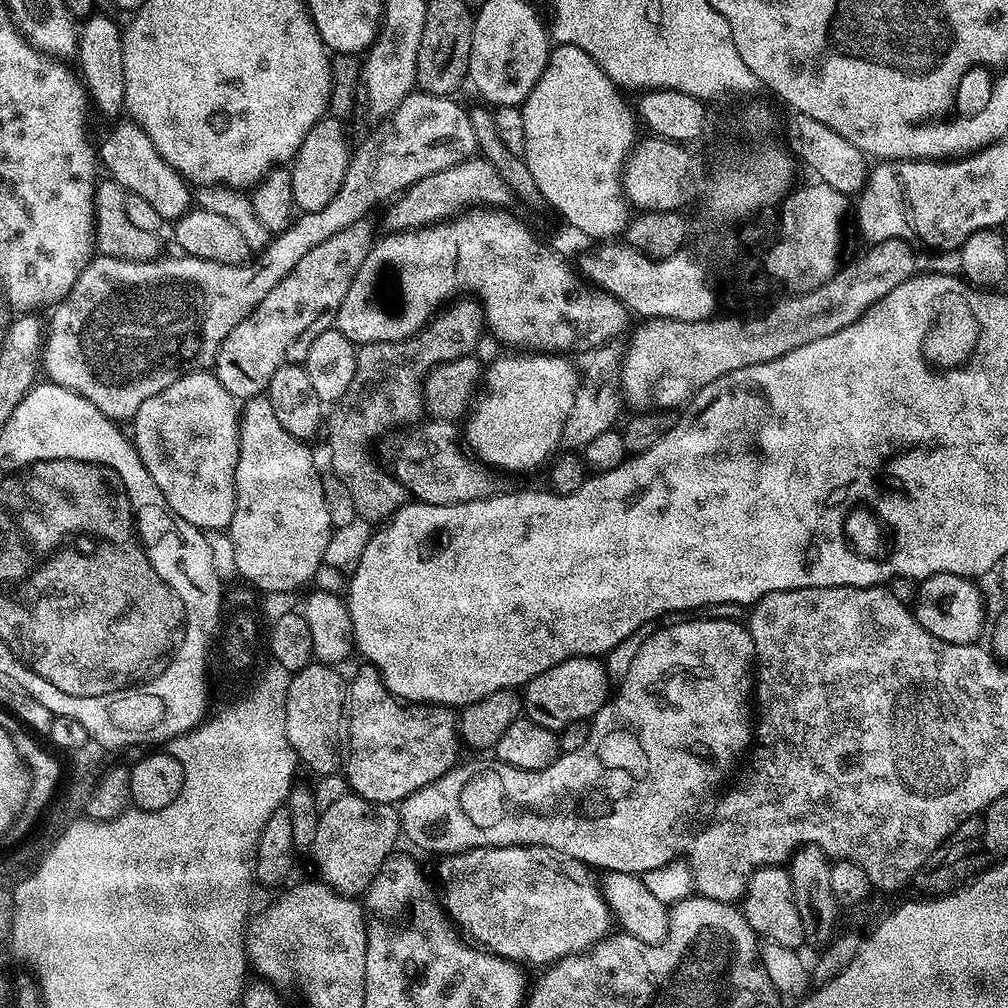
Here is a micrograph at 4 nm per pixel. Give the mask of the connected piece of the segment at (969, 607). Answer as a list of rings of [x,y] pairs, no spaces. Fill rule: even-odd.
[[[934,574],[919,581],[914,601],[916,621],[922,630],[930,630],[934,638],[955,644],[975,644],[984,628],[984,600],[967,576],[958,574]]]

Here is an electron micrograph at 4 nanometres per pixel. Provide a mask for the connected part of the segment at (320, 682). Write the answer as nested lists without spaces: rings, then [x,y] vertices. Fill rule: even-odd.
[[[307,664],[293,675],[286,694],[286,738],[290,738],[297,761],[320,776],[339,773],[346,759],[346,680],[336,672],[339,671],[330,664]]]

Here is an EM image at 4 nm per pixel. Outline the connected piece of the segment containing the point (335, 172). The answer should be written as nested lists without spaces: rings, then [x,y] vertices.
[[[325,118],[312,127],[310,134],[296,151],[296,156],[290,162],[292,174],[292,189],[294,190],[293,205],[300,212],[313,212],[322,210],[334,194],[338,194],[338,186],[342,186],[342,178],[348,169],[350,147],[344,137],[344,128],[339,119]]]

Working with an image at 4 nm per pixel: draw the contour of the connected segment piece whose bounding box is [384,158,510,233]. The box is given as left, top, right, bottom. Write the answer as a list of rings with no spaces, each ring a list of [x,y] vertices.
[[[473,158],[450,166],[450,170],[438,170],[430,178],[414,182],[387,205],[388,213],[384,224],[389,233],[412,232],[416,228],[427,228],[433,224],[451,221],[465,210],[472,210],[475,204],[504,204],[510,197],[510,189],[502,174],[489,160]]]

